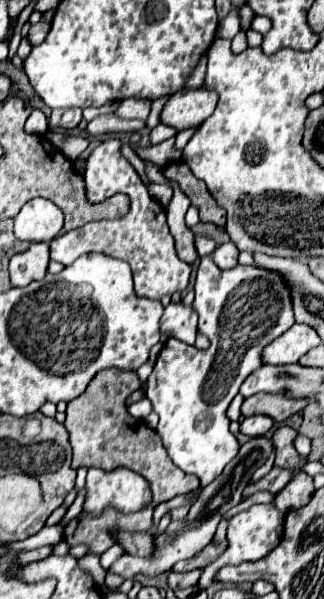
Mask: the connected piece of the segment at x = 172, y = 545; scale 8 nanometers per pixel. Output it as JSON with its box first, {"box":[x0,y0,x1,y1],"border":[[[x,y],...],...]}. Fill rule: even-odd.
{"box":[111,438,273,578],"border":[[[249,438],[237,452],[237,456],[231,460],[231,464],[227,464],[225,472],[217,476],[217,480],[213,480],[207,488],[201,490],[199,498],[191,504],[191,510],[189,514],[179,520],[179,522],[171,522],[167,526],[165,532],[161,534],[153,534],[153,540],[155,540],[155,556],[151,558],[137,558],[137,556],[129,556],[129,554],[123,554],[119,560],[115,560],[111,564],[111,572],[123,576],[123,578],[135,578],[139,574],[143,576],[159,576],[163,572],[169,572],[173,568],[175,562],[179,560],[189,560],[193,558],[195,554],[199,554],[213,538],[215,530],[217,530],[217,524],[223,520],[225,512],[229,512],[231,508],[235,508],[241,498],[243,498],[243,490],[247,488],[247,482],[249,478],[253,476],[253,472],[263,466],[263,462],[269,458],[273,450],[273,444],[269,442],[269,438]]]}

